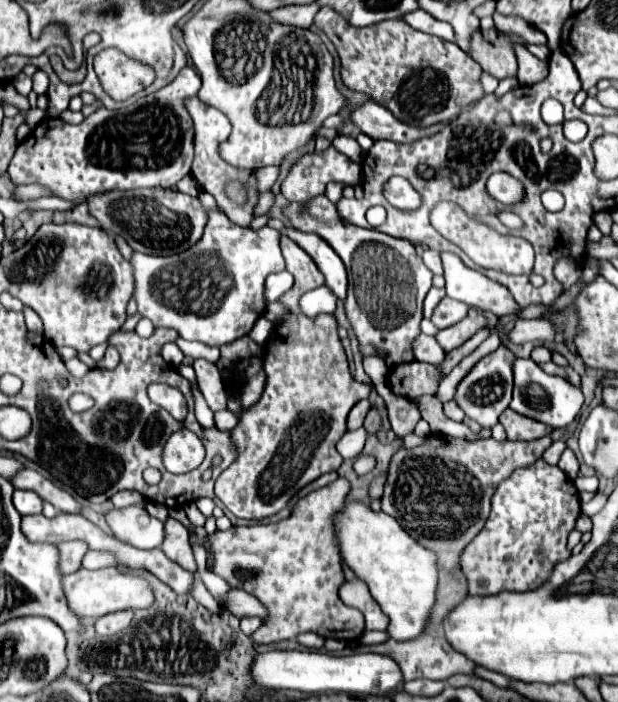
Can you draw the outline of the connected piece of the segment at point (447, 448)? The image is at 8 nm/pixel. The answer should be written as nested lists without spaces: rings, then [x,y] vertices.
[[[431,434],[427,436],[425,444],[393,454],[387,470],[381,510],[391,514],[421,546],[437,554],[437,600],[427,622],[427,632],[435,624],[439,624],[447,616],[447,612],[455,608],[467,594],[465,576],[461,576],[457,560],[461,556],[461,550],[485,526],[491,508],[491,496],[497,484],[509,478],[515,468],[529,466],[537,458],[541,458],[551,442],[553,440],[549,436],[531,442],[497,442],[493,438],[467,442],[461,438]]]

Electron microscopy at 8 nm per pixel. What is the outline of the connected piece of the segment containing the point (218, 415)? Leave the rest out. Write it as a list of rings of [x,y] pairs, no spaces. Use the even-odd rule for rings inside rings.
[[[219,410],[215,412],[215,426],[221,430],[231,430],[237,426],[237,416],[233,416],[229,410]]]

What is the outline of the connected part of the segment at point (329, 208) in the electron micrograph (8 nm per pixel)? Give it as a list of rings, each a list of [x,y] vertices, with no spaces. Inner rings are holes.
[[[315,196],[313,200],[309,200],[309,204],[307,202],[305,204],[287,204],[283,208],[283,214],[289,218],[293,228],[299,228],[305,232],[315,232],[323,240],[327,240],[329,246],[343,260],[343,264],[347,268],[347,280],[349,280],[347,298],[345,298],[345,316],[355,332],[361,354],[363,356],[375,354],[375,356],[383,358],[387,368],[413,362],[415,358],[413,358],[411,344],[415,342],[415,338],[421,332],[419,324],[423,320],[423,300],[431,288],[431,278],[433,278],[431,270],[417,256],[413,244],[407,240],[401,240],[401,238],[381,234],[379,230],[363,230],[353,224],[345,224],[341,220],[341,216],[337,216],[335,204],[329,202],[325,196]]]

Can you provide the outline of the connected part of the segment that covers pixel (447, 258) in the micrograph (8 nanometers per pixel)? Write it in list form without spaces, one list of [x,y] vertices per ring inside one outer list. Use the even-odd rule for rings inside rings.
[[[441,254],[443,268],[445,268],[445,290],[447,296],[467,306],[481,308],[483,312],[493,312],[495,316],[519,316],[523,310],[511,292],[499,284],[461,264],[461,260],[453,254]]]

